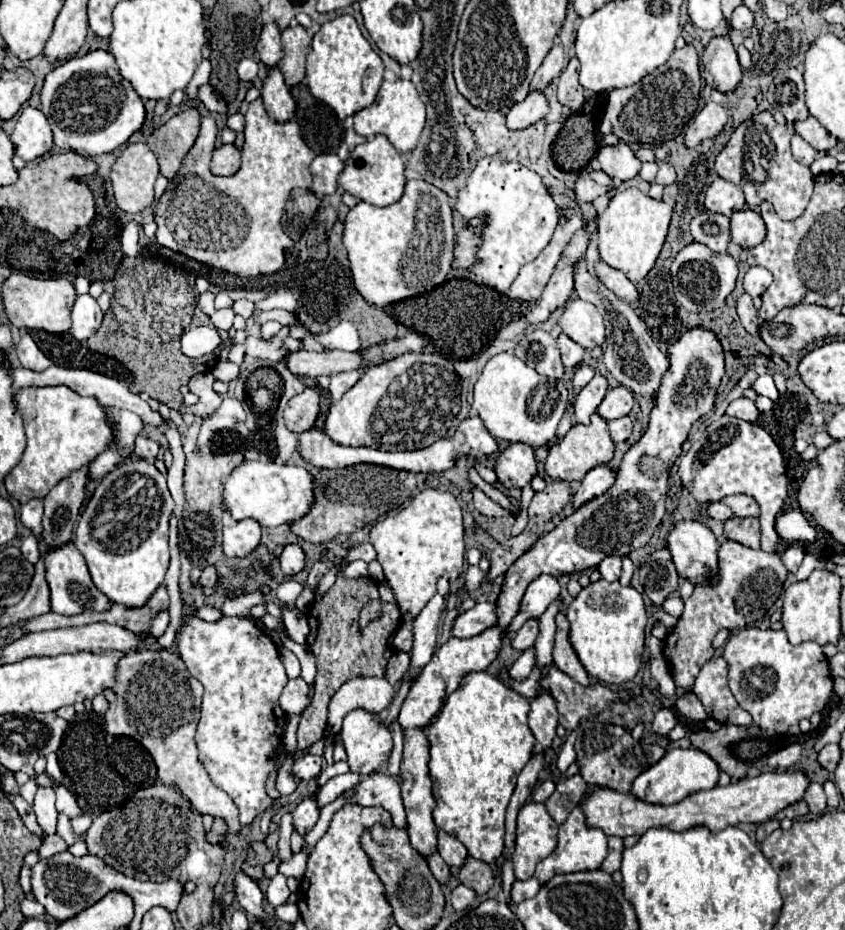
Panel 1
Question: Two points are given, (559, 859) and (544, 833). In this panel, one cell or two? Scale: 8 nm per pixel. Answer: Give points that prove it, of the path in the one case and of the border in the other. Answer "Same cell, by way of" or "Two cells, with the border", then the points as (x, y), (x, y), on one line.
Two cells, with the border (535, 876), (537, 863), (542, 858), (548, 857), (551, 853), (553, 853), (555, 847), (557, 846), (558, 826)

